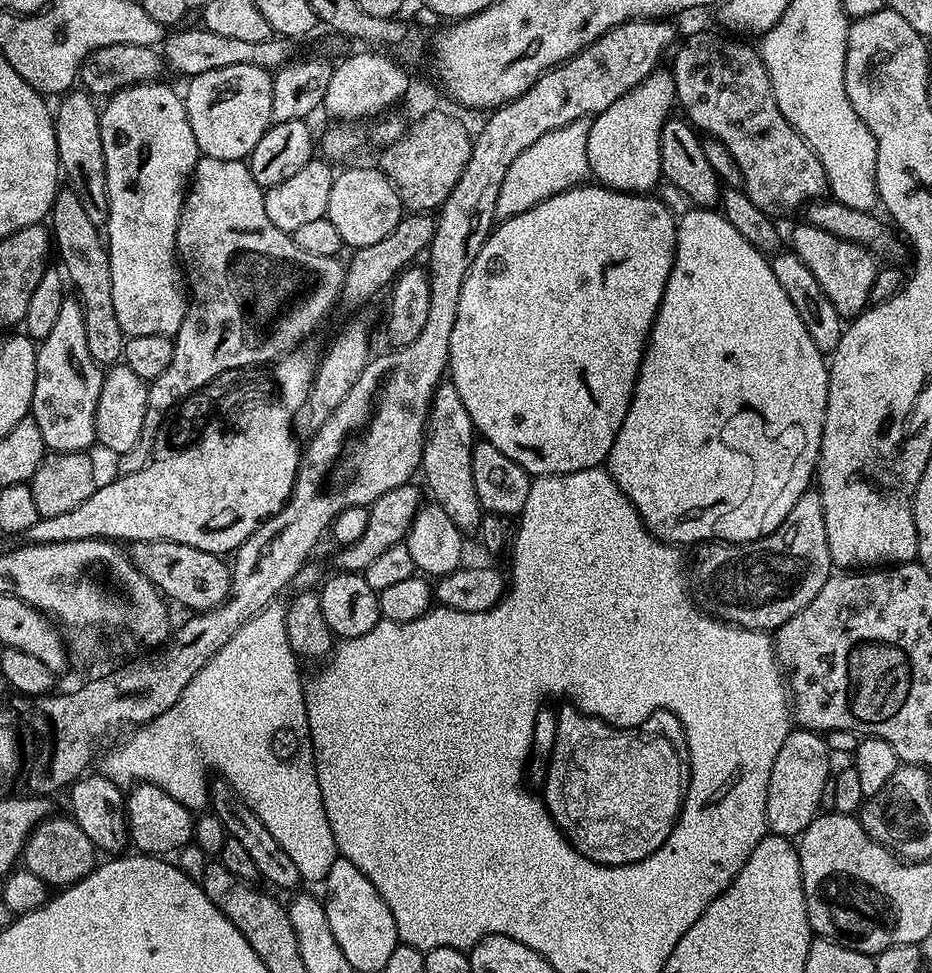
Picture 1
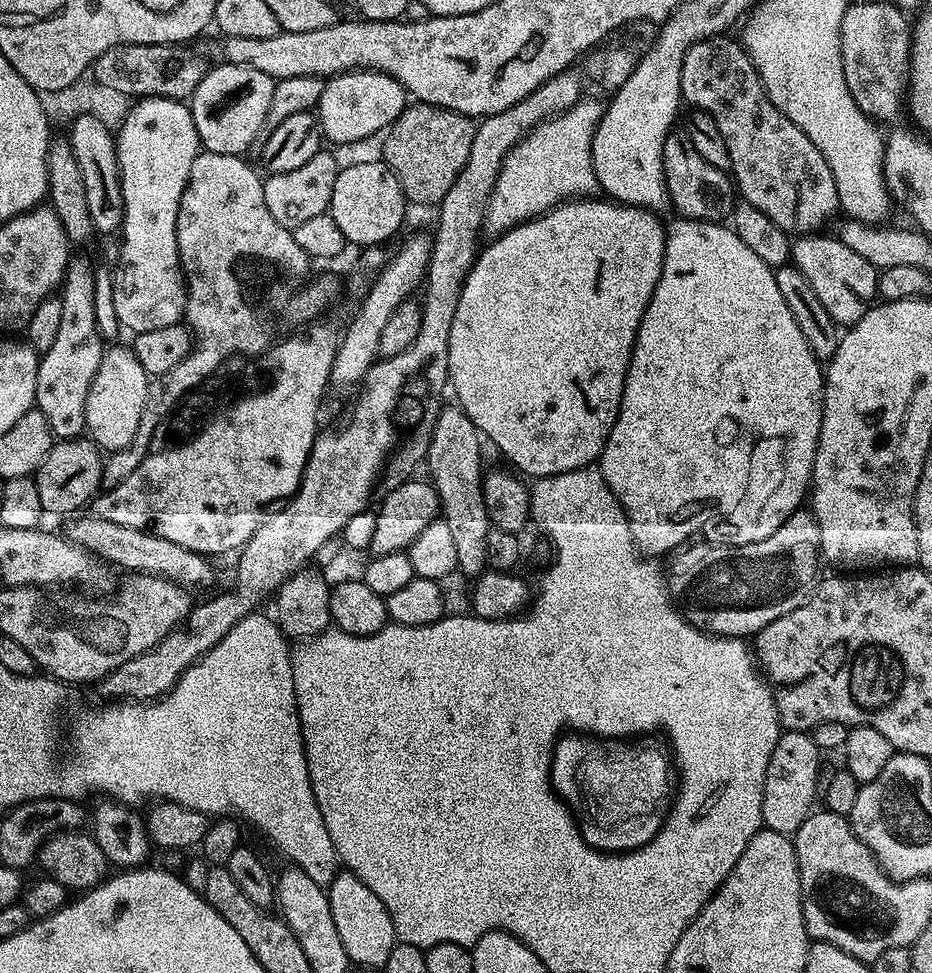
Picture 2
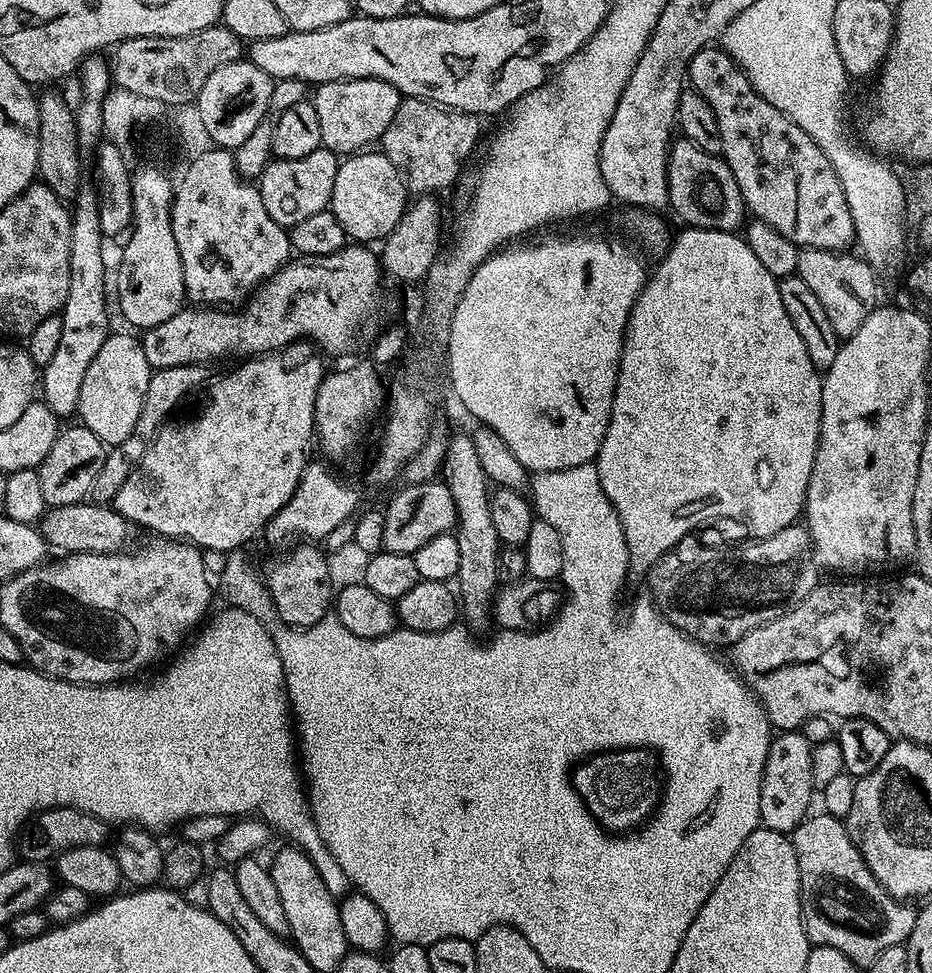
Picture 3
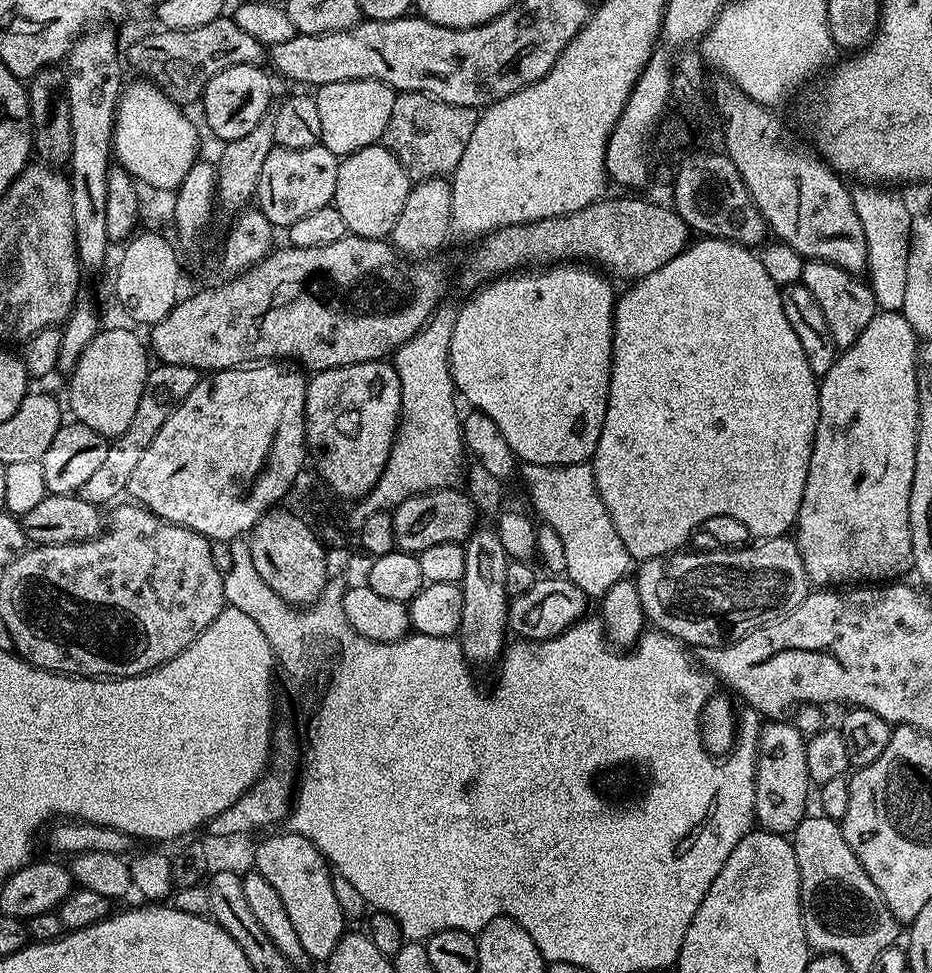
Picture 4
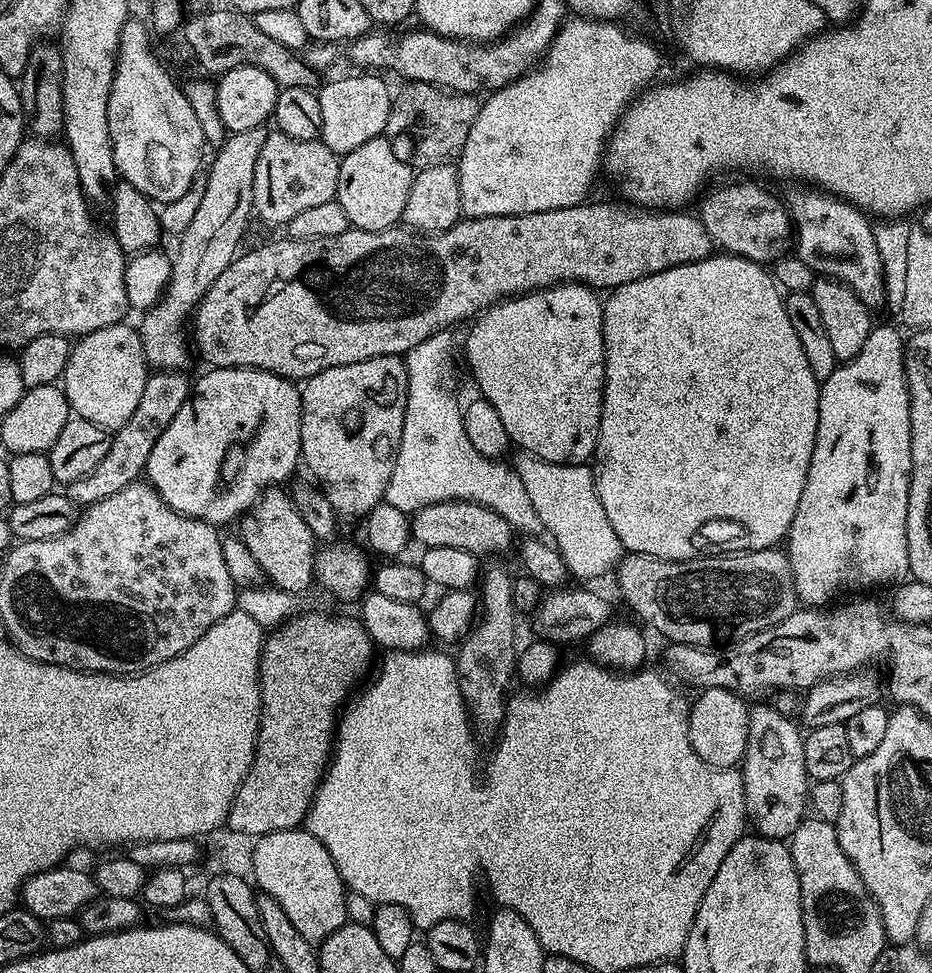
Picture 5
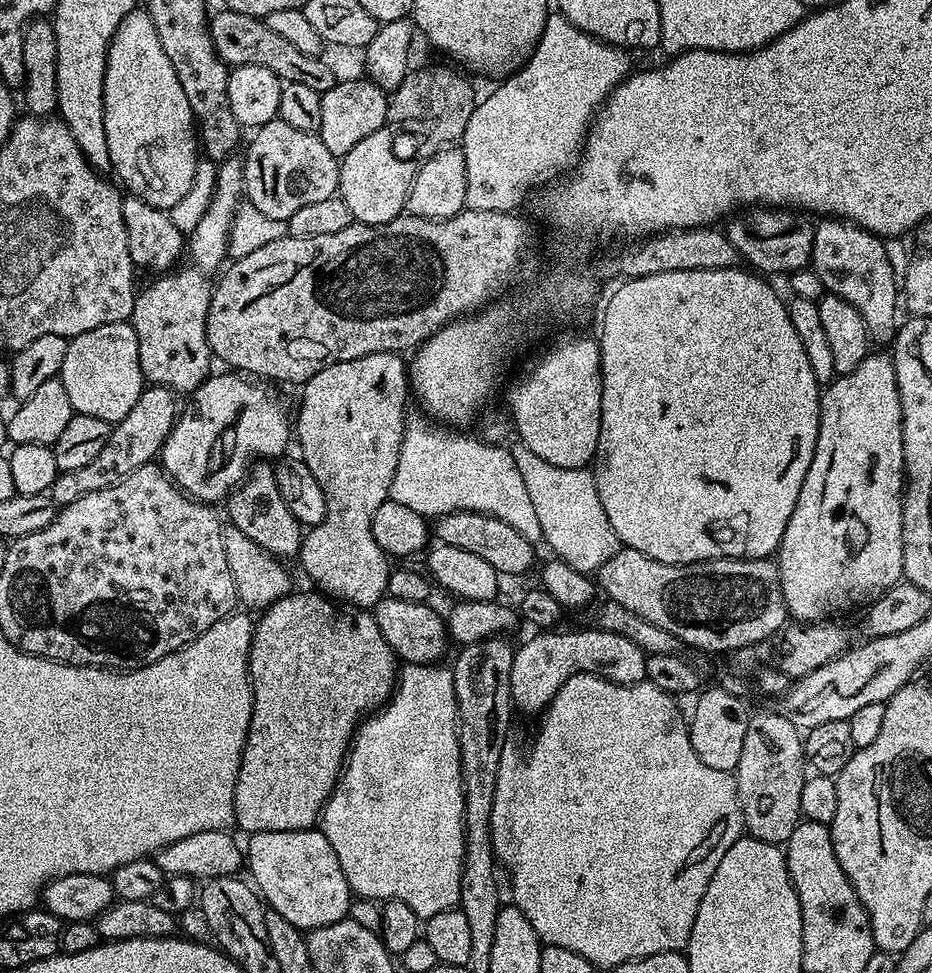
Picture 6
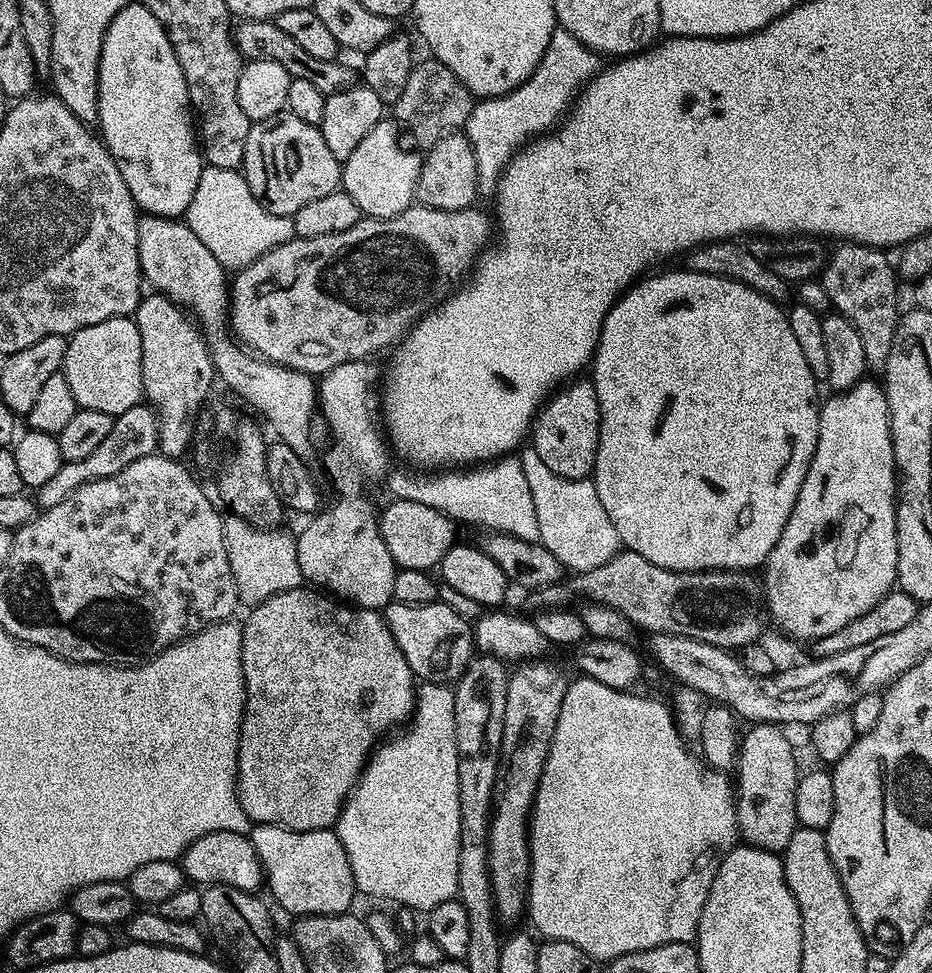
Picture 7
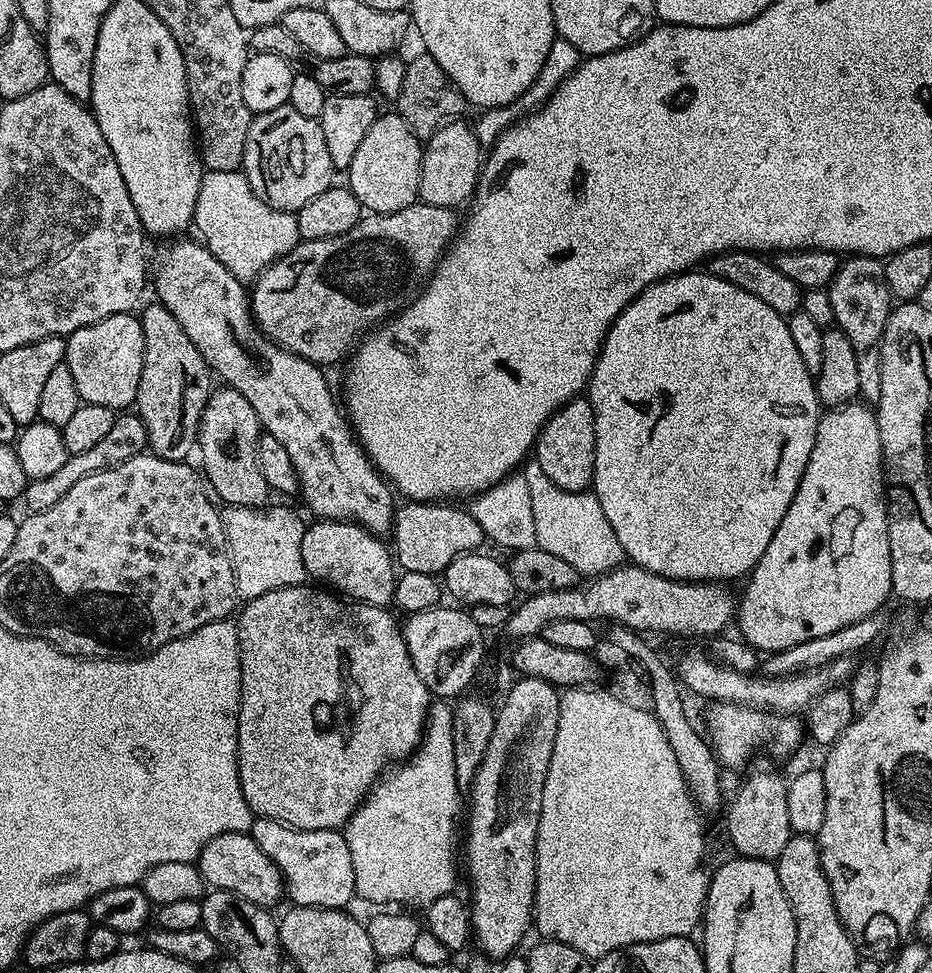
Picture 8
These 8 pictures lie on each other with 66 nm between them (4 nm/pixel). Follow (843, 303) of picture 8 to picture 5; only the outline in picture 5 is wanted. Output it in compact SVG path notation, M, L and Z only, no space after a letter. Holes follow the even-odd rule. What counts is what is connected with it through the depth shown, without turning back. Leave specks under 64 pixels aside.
M804 190L792 196L790 216L794 221L794 252L800 257L817 277L837 280L842 282L870 309L883 309L885 307L884 295L886 294L886 278L882 274L882 257L878 255L878 242L874 242L874 224L871 219L856 205L833 196L823 190Z

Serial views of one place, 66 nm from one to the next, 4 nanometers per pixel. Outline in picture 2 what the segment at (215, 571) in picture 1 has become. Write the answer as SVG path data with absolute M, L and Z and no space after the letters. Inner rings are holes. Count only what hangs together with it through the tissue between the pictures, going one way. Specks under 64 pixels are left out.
M91 514L85 516L85 520L76 520L69 526L68 532L66 531L67 539L80 548L90 550L95 556L101 556L117 569L129 568L127 571L132 574L161 576L163 580L169 580L189 590L211 586L212 564L207 555L186 546L178 546L178 542L158 538L152 532L118 526L118 522L106 522Z

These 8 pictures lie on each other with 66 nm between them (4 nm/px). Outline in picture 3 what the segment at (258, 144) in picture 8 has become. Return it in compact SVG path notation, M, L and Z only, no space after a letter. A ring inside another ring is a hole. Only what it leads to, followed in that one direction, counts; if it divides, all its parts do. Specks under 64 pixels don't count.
M323 146L306 154L306 158L273 159L258 178L266 214L270 214L270 218L274 218L274 222L278 222L284 229L290 230L298 222L310 218L310 214L325 211L331 205L334 178L339 169L340 160L336 153Z

